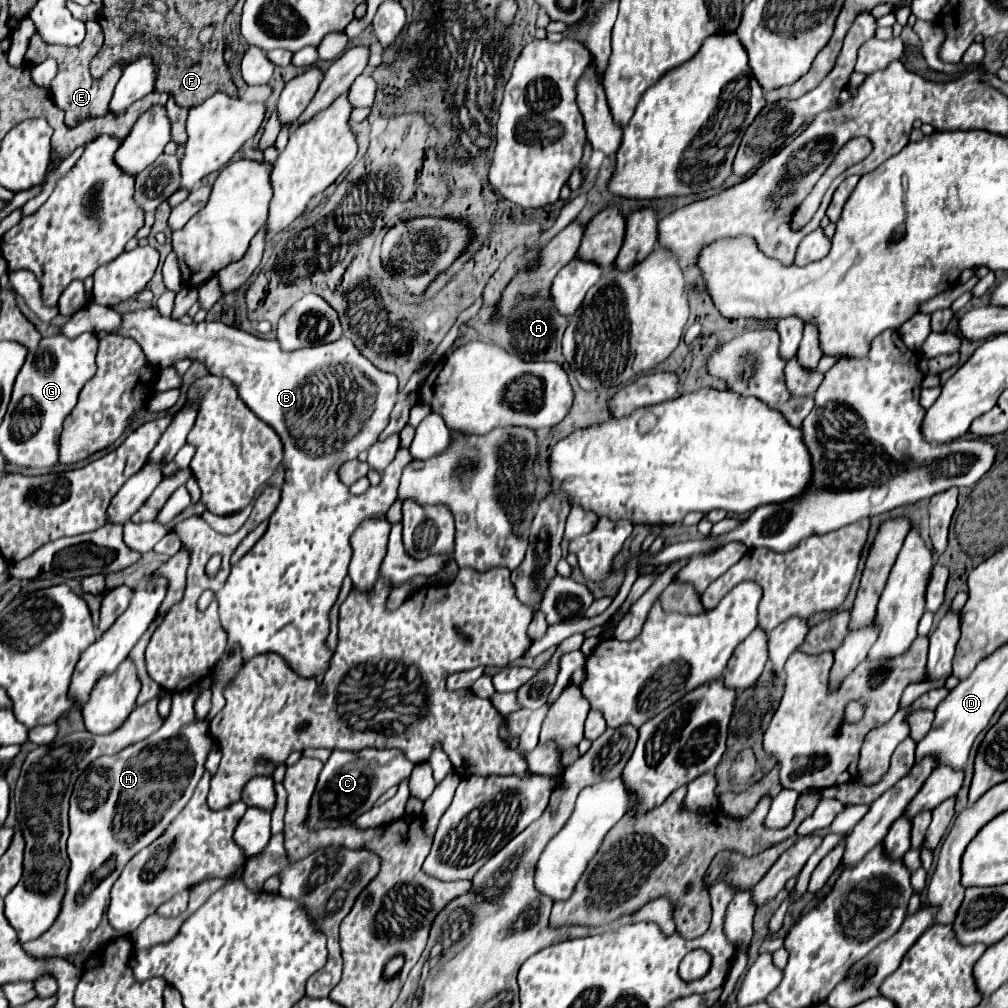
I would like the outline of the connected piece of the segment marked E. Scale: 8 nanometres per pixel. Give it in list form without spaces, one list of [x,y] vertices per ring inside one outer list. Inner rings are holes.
[[[90,20],[86,22],[86,38],[82,44],[78,44],[76,48],[66,48],[66,46],[50,46],[46,42],[42,42],[40,36],[32,36],[30,38],[30,44],[28,44],[28,50],[26,50],[26,56],[24,60],[26,62],[42,62],[44,58],[54,58],[58,62],[58,74],[52,82],[52,100],[58,108],[62,108],[66,112],[66,120],[64,124],[68,128],[74,128],[78,126],[80,122],[88,120],[88,118],[98,118],[98,116],[106,116],[108,112],[108,102],[112,98],[112,92],[114,92],[114,86],[116,82],[120,80],[122,76],[122,66],[114,66],[110,68],[102,78],[92,78],[90,72],[88,72],[88,64],[90,60],[94,58],[94,54],[100,50],[102,46],[102,28],[96,20]]]

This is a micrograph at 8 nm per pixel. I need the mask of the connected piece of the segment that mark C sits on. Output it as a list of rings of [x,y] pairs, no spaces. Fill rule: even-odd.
[[[366,748],[358,754],[334,750],[320,772],[316,792],[310,800],[306,826],[310,830],[322,830],[328,826],[338,828],[344,824],[352,824],[360,814],[370,810],[374,806],[374,802],[388,788],[400,784],[402,780],[408,780],[412,768],[414,768],[414,764],[408,762],[400,750]]]

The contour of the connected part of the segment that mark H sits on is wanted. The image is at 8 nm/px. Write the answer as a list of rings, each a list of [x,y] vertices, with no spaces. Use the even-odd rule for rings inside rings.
[[[204,678],[196,680],[196,684],[184,692],[174,692],[172,710],[158,732],[114,756],[94,760],[78,778],[70,798],[70,872],[62,912],[48,932],[26,942],[28,956],[46,960],[70,958],[82,952],[92,954],[102,948],[104,942],[122,936],[114,932],[106,920],[110,888],[126,862],[168,828],[192,798],[198,780],[206,772],[204,764],[212,750],[212,736],[208,724],[196,720],[194,700],[208,688],[210,682]],[[80,806],[92,806],[94,810],[82,810]],[[116,836],[126,836],[126,844]]]

